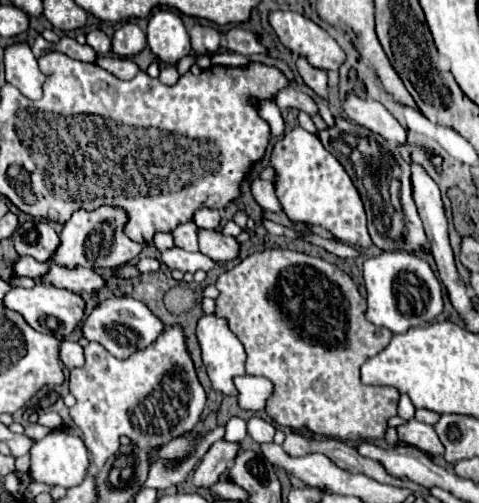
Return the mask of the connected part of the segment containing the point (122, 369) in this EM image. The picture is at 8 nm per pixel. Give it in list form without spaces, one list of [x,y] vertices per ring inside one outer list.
[[[180,324],[164,326],[158,340],[150,344],[150,348],[142,348],[128,358],[118,360],[96,342],[90,342],[84,348],[84,356],[86,364],[82,368],[70,370],[70,394],[76,398],[76,404],[70,408],[70,416],[74,424],[82,430],[84,444],[90,450],[96,468],[102,468],[104,462],[120,448],[120,436],[136,440],[136,444],[144,450],[156,450],[162,444],[168,444],[170,440],[192,432],[192,428],[202,420],[206,392],[196,376],[196,368],[188,354],[184,330]]]

